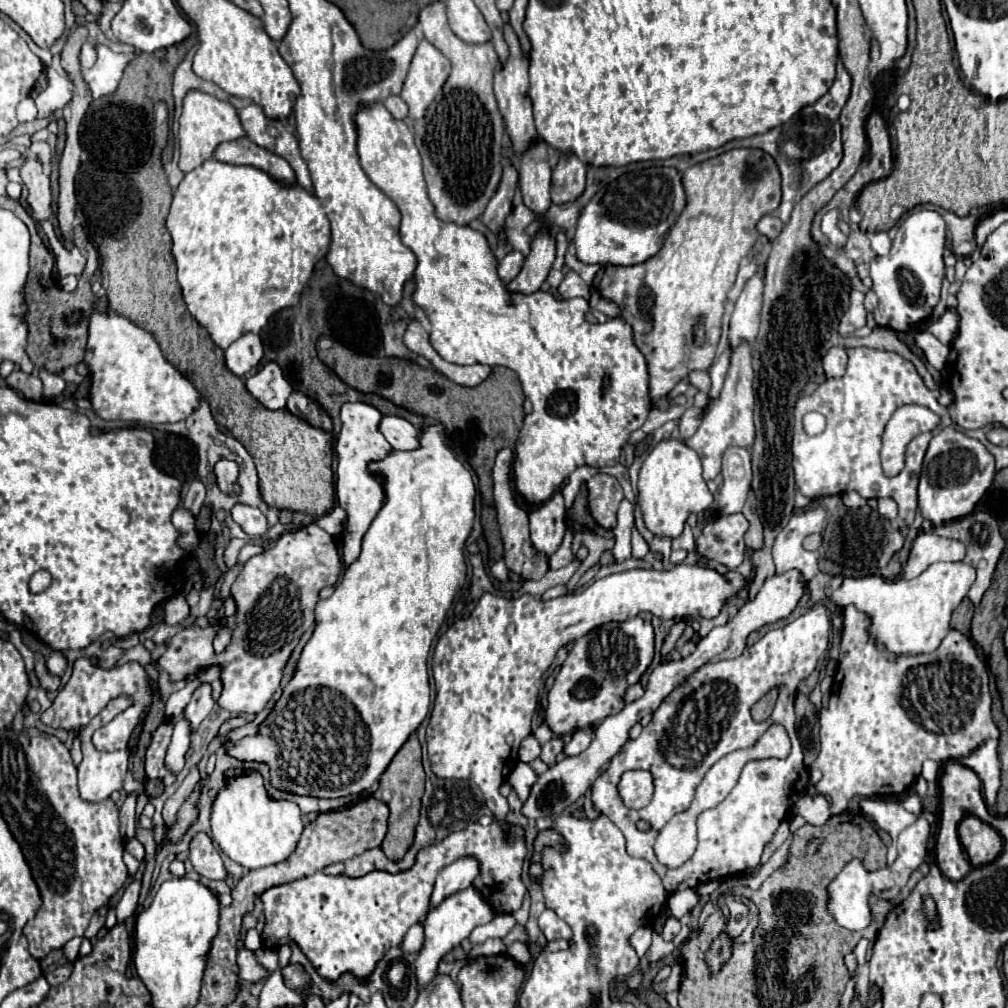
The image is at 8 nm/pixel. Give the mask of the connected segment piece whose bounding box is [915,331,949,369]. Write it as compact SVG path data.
M927 331L917 333L915 341L917 341L917 345L923 349L923 353L925 353L929 365L933 365L935 369L943 369L943 367L945 367L947 357L949 357L949 347L947 347L947 345L943 345L937 337L933 337L933 335L927 333Z

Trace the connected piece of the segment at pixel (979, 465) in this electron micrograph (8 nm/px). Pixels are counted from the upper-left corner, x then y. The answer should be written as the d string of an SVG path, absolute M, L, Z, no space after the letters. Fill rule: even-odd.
M945 427L939 431L927 449L921 483L919 483L919 509L933 525L941 525L973 511L977 501L989 489L995 475L995 461L983 443L967 437L965 433Z

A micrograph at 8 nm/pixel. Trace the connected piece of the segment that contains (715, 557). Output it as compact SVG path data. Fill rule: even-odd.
M743 513L723 515L709 521L695 541L695 553L711 561L723 563L729 569L737 569L745 559L743 535L749 529L749 521Z

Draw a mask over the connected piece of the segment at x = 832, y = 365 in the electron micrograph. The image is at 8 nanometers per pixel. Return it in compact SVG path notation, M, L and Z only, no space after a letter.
M833 347L823 357L823 369L825 369L827 377L841 377L845 373L845 365L847 365L845 347Z

